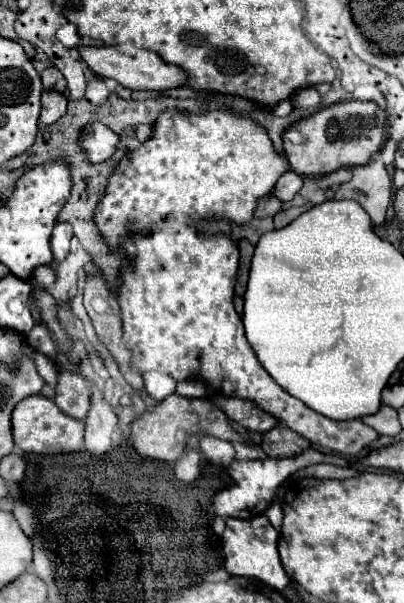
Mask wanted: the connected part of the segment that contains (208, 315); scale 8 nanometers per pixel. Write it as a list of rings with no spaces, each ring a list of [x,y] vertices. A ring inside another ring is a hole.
[[[165,110],[157,116],[151,138],[121,158],[113,168],[93,218],[111,252],[121,250],[121,246],[129,240],[119,272],[118,302],[123,316],[123,340],[133,350],[133,368],[139,374],[149,370],[171,374],[175,380],[181,380],[177,384],[177,394],[181,396],[205,396],[205,382],[225,396],[249,398],[257,402],[265,412],[273,414],[281,424],[305,436],[313,446],[321,446],[345,456],[355,456],[367,446],[367,442],[377,440],[379,434],[361,420],[335,422],[311,410],[271,378],[271,374],[261,366],[253,348],[249,346],[241,316],[233,308],[233,288],[239,264],[237,244],[225,236],[211,238],[198,229],[201,220],[227,220],[239,226],[247,224],[253,218],[257,202],[273,194],[275,182],[287,170],[289,162],[273,148],[267,130],[251,118],[235,116],[229,110],[213,110],[207,114]],[[129,235],[140,236],[134,240],[127,238]]]

